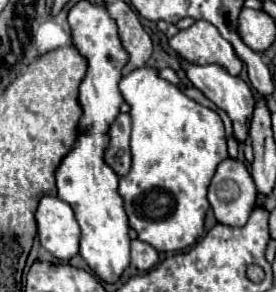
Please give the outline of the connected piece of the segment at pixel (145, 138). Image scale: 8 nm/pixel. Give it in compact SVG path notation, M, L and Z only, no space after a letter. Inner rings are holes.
M141 67L131 71L119 81L119 91L125 103L129 103L129 115L133 119L130 139L133 165L129 173L119 179L119 195L125 201L129 225L137 231L137 237L143 243L149 243L157 251L169 253L187 249L205 231L205 215L209 209L207 189L217 165L227 159L223 121L215 109L199 105L197 101L189 99L177 85L161 79L155 67Z

